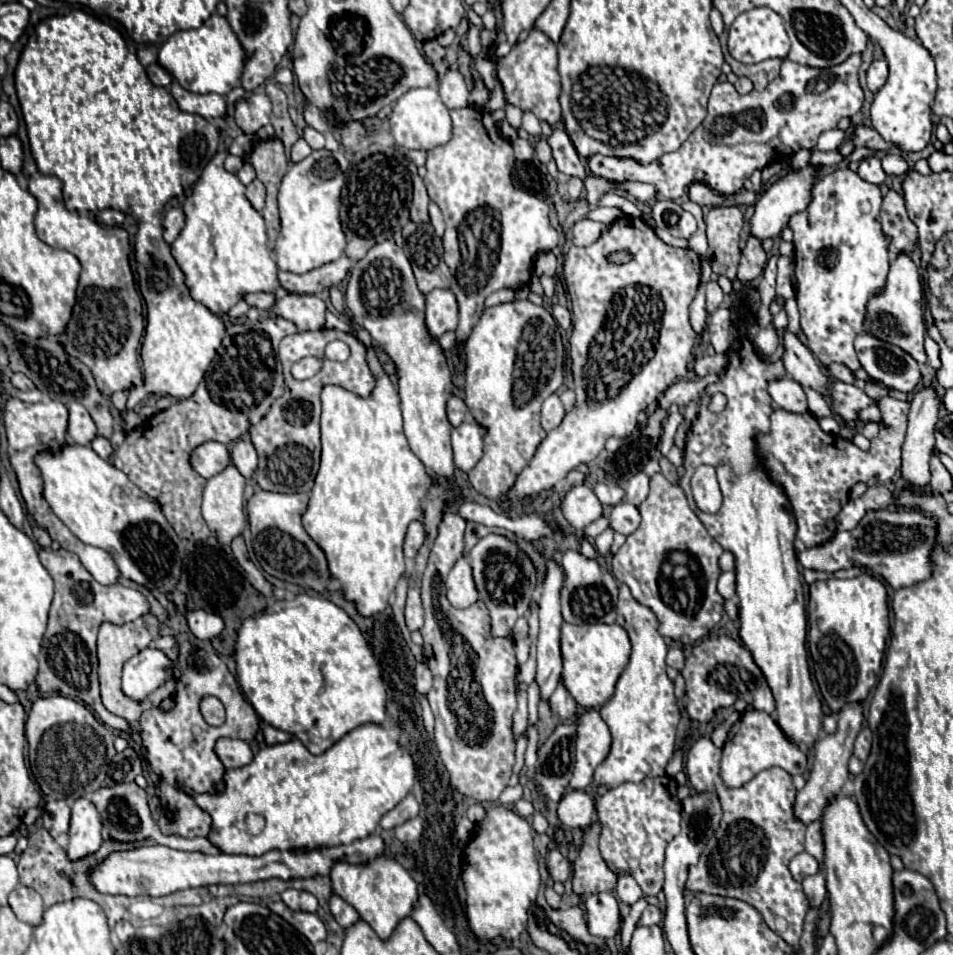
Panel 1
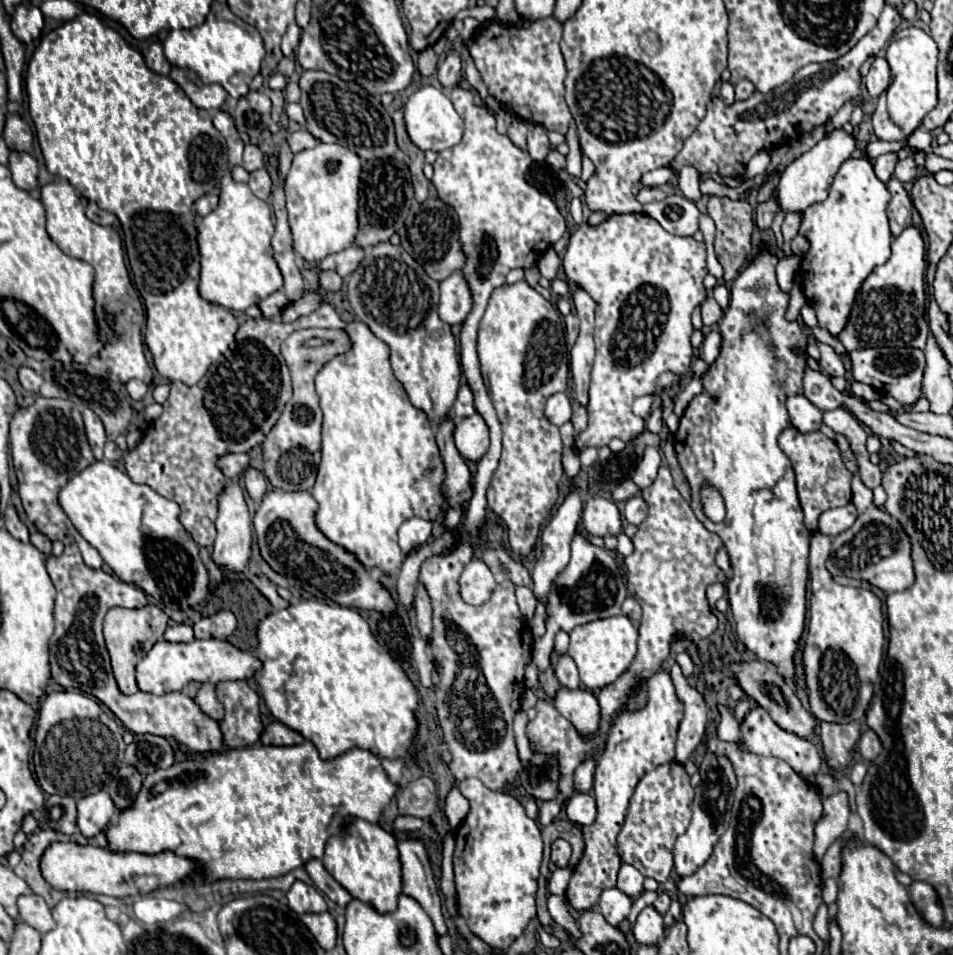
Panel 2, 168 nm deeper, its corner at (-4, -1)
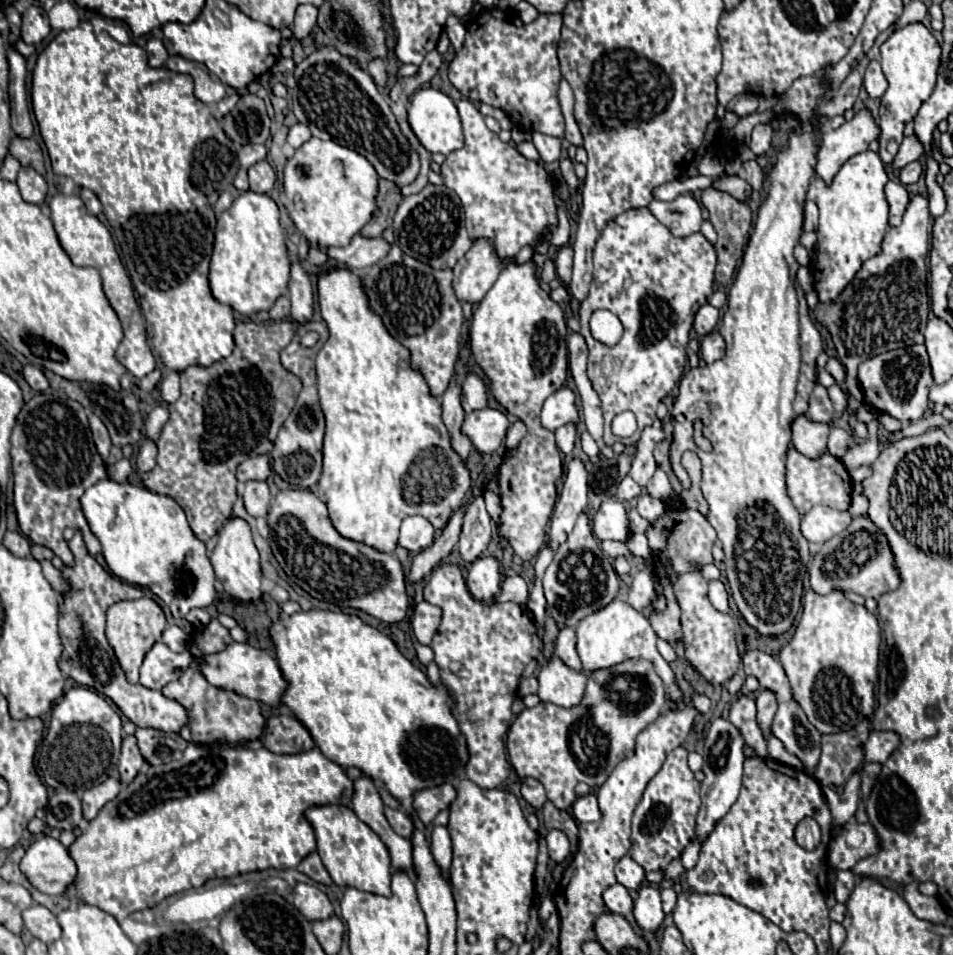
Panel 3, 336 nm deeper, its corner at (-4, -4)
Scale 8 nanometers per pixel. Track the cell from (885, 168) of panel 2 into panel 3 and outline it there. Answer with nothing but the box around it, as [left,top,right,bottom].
[890,137,924,171]

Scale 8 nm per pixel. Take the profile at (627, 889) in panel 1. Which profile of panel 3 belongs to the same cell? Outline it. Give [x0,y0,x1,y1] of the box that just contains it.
[616,855,646,891]

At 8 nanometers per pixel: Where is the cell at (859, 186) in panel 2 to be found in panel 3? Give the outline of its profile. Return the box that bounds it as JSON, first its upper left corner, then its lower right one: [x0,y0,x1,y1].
[808,151,888,303]

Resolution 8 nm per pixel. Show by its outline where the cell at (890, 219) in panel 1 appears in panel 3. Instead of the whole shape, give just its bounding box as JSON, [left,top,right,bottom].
[886,181,910,225]

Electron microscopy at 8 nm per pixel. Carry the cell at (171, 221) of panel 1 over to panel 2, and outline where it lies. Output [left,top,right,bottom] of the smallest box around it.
[194,195,218,217]

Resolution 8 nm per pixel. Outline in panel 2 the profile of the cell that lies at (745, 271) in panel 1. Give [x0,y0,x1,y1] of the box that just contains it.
[756,200,778,230]

